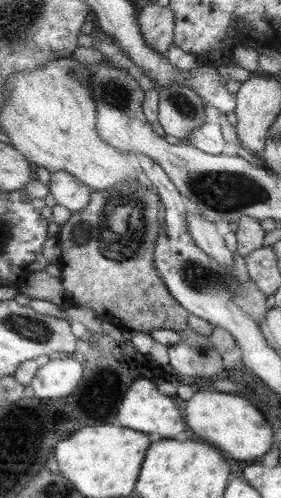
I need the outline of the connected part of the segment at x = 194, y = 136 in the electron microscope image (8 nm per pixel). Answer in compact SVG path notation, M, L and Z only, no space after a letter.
M205 105L203 108L203 123L194 128L184 142L205 154L219 155L225 148L225 140L221 137L220 115L217 108Z

